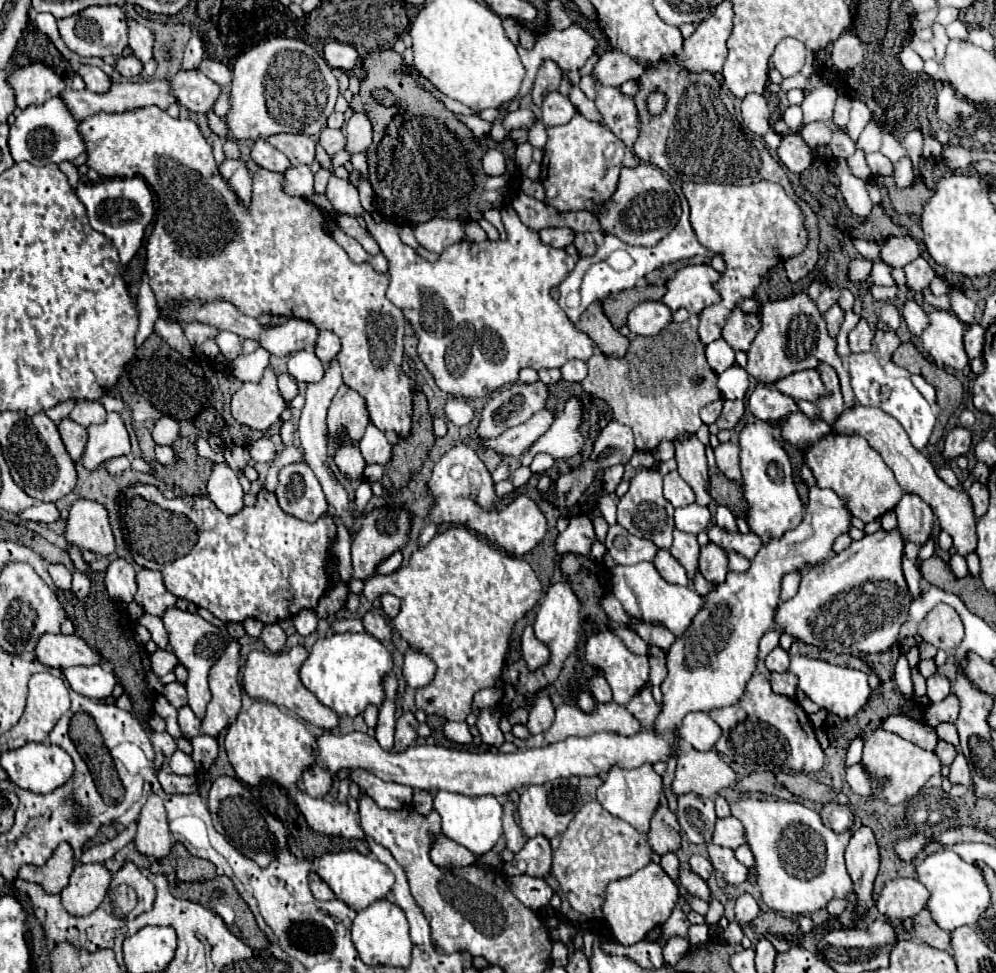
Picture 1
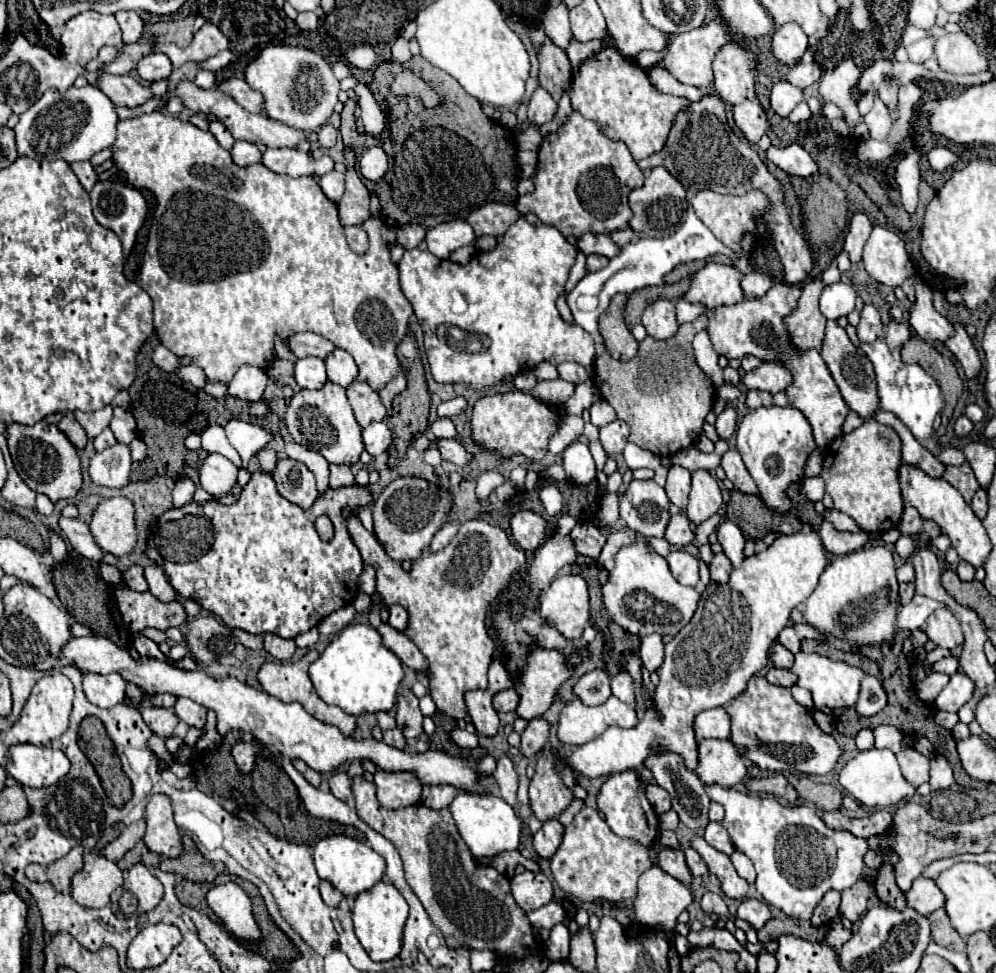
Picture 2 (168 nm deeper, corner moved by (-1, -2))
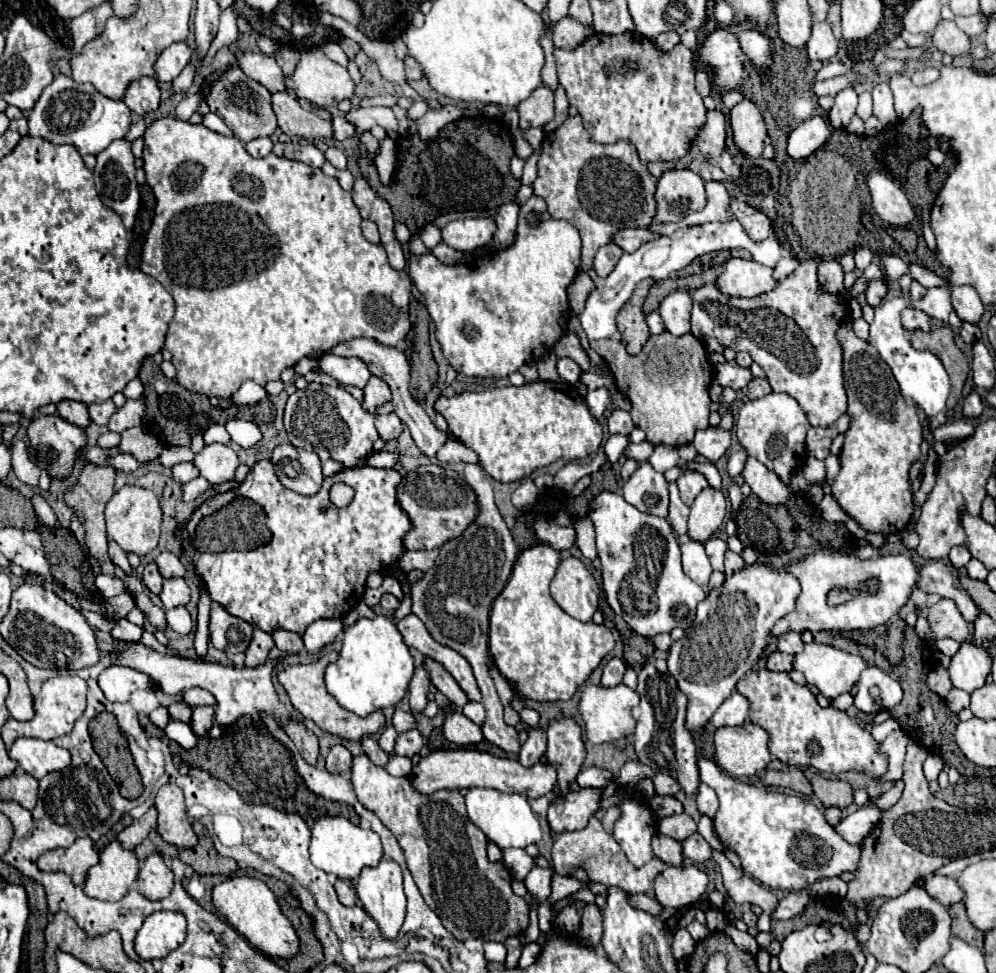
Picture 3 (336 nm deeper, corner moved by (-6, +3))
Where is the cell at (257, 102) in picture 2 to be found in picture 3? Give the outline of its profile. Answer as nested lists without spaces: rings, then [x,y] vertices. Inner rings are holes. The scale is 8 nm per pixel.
[[[272,93],[272,109],[282,133],[298,139],[332,139],[330,121],[320,119],[316,113],[306,111],[288,93]]]

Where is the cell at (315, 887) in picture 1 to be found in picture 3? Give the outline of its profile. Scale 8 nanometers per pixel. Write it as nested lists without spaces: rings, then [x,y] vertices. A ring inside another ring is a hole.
[[[338,879],[338,881],[336,881],[336,893],[338,893],[338,899],[340,899],[342,905],[352,907],[352,905],[356,903],[356,891],[354,891],[352,883]]]

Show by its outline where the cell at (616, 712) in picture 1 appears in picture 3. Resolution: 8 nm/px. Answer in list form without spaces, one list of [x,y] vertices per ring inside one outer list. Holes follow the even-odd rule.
[[[624,683],[616,687],[602,687],[602,685],[588,685],[582,689],[578,713],[584,721],[584,731],[588,741],[592,743],[608,743],[616,741],[622,735],[632,735],[636,727],[636,719],[632,717],[632,709],[638,705],[640,697],[636,691],[628,689]]]

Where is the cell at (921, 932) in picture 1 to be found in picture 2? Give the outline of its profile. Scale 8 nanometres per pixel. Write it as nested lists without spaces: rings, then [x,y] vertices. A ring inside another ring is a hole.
[[[939,908],[939,910],[935,910],[931,916],[931,924],[933,924],[933,932],[931,932],[931,936],[933,936],[933,940],[937,942],[937,944],[941,944],[941,946],[945,946],[945,948],[951,948],[951,950],[957,950],[957,952],[965,952],[965,938],[961,938],[959,934],[957,934],[957,930],[951,926],[951,922],[949,922],[949,916],[947,916],[947,912],[943,910],[943,908]]]

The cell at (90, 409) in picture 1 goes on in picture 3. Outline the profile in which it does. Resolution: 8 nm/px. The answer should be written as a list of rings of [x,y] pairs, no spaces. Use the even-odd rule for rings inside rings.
[[[108,399],[108,401],[104,401],[104,403],[94,403],[94,405],[88,405],[88,413],[90,413],[90,419],[94,421],[94,423],[98,423],[98,425],[106,425],[108,421],[110,421],[110,417],[112,417],[112,413],[116,411],[116,405],[114,405],[114,401],[112,399]]]

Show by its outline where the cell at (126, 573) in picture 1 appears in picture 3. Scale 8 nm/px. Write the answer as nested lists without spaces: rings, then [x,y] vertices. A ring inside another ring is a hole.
[[[150,561],[146,567],[144,567],[144,573],[142,573],[142,581],[144,585],[152,591],[152,593],[160,593],[162,591],[162,575],[158,573],[158,567],[154,561]]]

